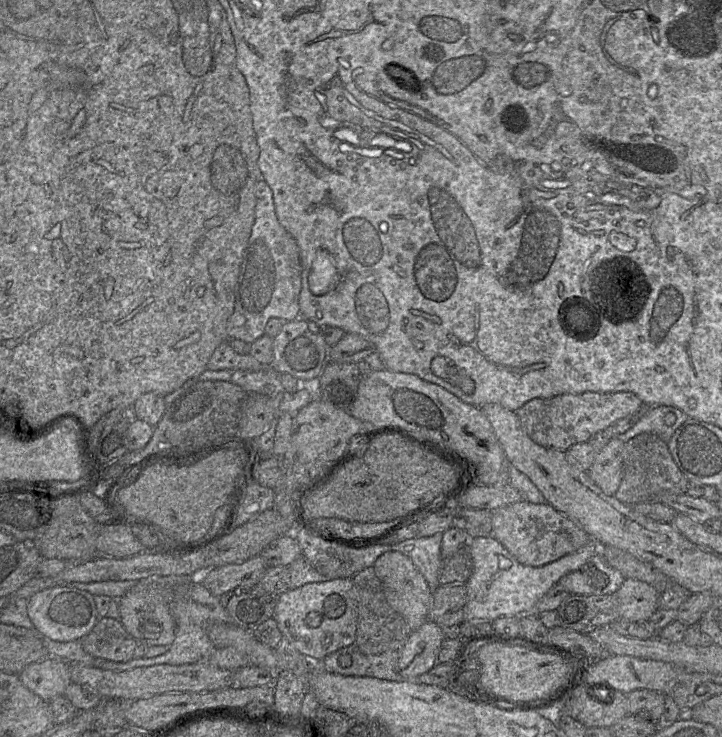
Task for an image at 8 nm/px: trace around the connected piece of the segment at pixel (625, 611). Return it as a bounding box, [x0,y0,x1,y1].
[614,578,659,621]

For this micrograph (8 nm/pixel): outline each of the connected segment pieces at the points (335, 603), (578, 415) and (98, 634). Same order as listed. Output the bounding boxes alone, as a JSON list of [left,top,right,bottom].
[[272,578,358,660],[515,391,641,452],[80,617,137,662]]

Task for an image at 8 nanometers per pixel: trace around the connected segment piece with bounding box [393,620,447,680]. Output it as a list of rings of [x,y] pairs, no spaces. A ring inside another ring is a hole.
[[[429,620],[412,631],[401,650],[393,650],[399,651],[398,673],[406,680],[412,680],[432,669],[438,663],[438,652],[446,636],[447,631],[443,627]]]

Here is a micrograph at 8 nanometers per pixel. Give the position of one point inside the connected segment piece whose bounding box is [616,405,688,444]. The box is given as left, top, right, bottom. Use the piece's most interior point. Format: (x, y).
(662, 420)

